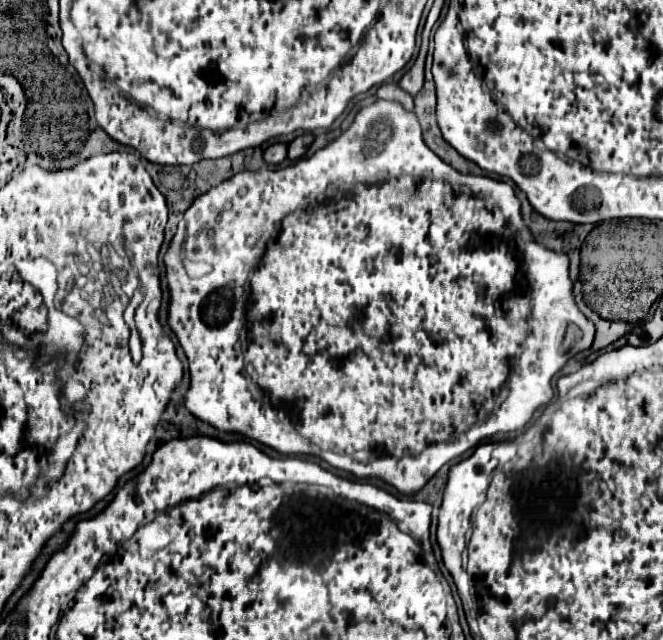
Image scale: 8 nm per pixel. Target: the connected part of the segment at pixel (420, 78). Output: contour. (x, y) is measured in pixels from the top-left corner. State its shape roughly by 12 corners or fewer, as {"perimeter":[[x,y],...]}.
{"perimeter":[[422,50],[414,66],[398,82],[410,96],[424,86],[424,58]]}

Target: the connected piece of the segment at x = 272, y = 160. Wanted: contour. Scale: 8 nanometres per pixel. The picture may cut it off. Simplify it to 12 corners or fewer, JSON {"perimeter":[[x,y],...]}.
{"perimeter":[[286,144],[264,150],[264,162],[280,164],[286,158]]}

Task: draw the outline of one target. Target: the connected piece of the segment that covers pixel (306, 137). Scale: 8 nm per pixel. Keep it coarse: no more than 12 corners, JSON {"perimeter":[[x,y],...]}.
{"perimeter":[[302,134],[288,144],[288,158],[298,158],[314,140],[312,134]]}

